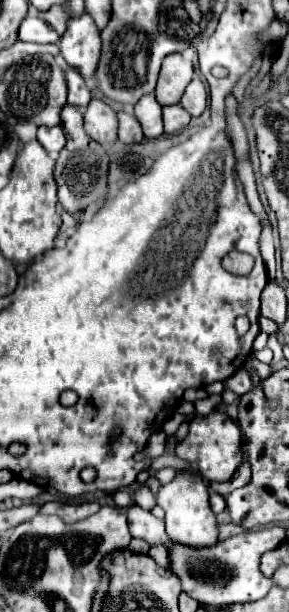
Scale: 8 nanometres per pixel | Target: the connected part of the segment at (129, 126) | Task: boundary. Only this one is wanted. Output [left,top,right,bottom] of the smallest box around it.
[118,112,144,144]

